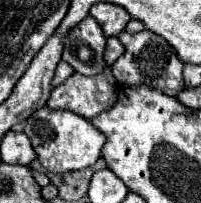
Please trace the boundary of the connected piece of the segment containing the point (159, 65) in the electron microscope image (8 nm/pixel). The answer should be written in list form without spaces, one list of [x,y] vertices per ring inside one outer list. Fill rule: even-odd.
[[[121,32],[119,40],[125,42],[125,54],[113,64],[113,76],[117,78],[119,84],[137,88],[141,84],[149,88],[157,88],[167,96],[177,96],[185,84],[183,84],[183,62],[179,60],[177,52],[163,40],[161,36],[155,36],[153,32],[139,32],[139,34],[127,34]]]

